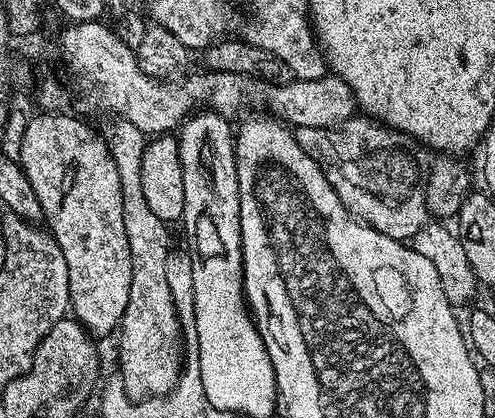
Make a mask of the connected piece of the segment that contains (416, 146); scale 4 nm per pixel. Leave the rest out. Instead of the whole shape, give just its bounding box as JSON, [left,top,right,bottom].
[297,114,430,242]

